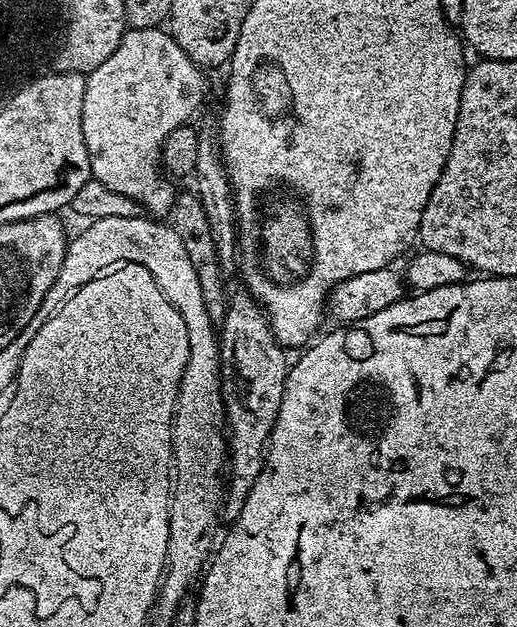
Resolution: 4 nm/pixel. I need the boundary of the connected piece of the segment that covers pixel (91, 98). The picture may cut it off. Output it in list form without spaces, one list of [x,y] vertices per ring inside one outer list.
[[[134,27],[125,30],[118,49],[114,49],[114,53],[110,53],[110,57],[106,57],[106,61],[102,61],[102,65],[98,65],[98,69],[89,71],[86,76],[88,84],[86,85],[86,97],[82,101],[82,133],[86,137],[86,149],[90,157],[92,178],[97,179],[98,182],[101,182],[102,185],[114,193],[133,199],[145,212],[149,212],[152,207],[172,207],[178,191],[177,188],[172,188],[173,180],[162,170],[164,142],[170,133],[170,129],[178,129],[191,120],[188,118],[191,117],[192,110],[199,105],[200,98],[204,95],[204,79],[200,75],[203,75],[201,68],[192,63],[190,57],[186,57],[186,53],[178,45],[178,41],[174,41],[167,30],[160,27],[151,27],[150,29]]]

